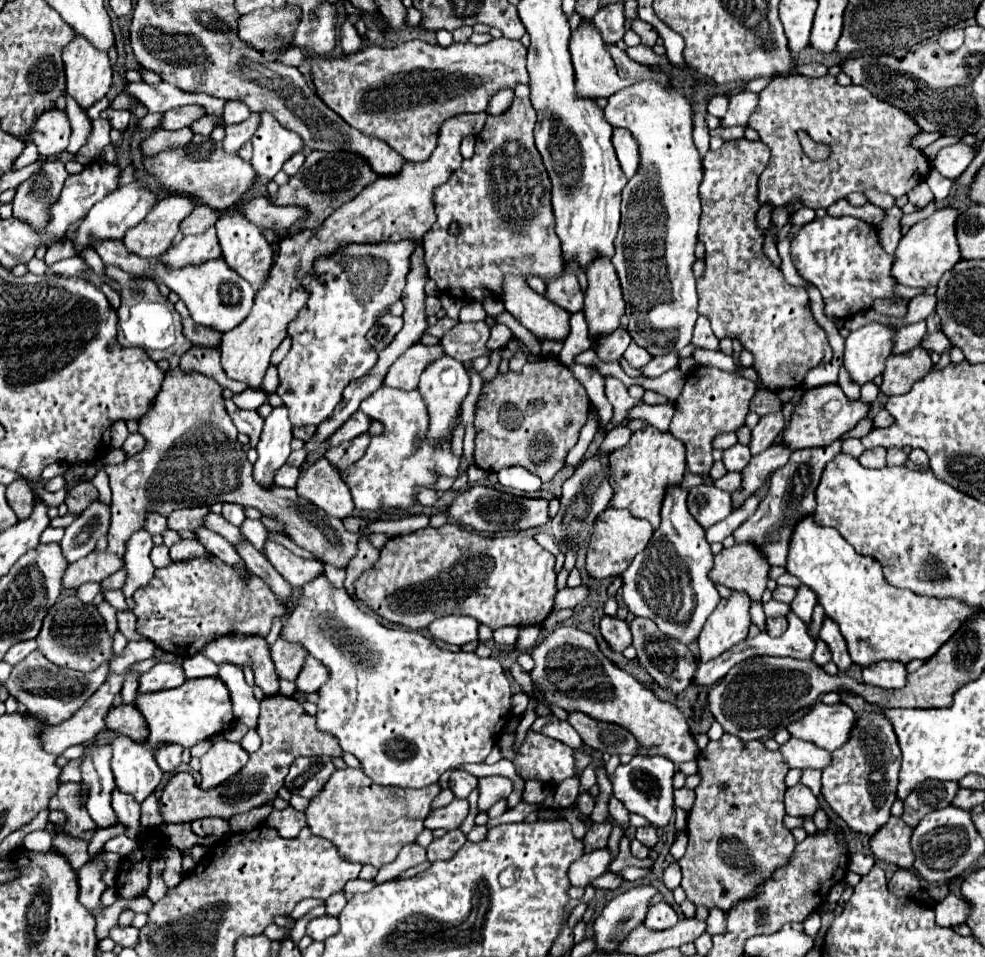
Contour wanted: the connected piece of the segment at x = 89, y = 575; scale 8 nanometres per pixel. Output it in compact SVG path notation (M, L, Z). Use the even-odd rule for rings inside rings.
M92 552L90 556L68 564L62 576L62 586L68 590L76 590L80 584L100 582L120 568L122 568L122 560L118 556L110 552Z

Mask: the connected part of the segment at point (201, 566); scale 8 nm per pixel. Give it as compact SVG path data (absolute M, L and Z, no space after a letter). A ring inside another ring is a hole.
M204 558L172 562L170 566L156 570L154 580L134 592L134 602L136 606L132 612L138 618L138 632L164 652L182 658L200 652L210 640L230 632L266 636L272 618L286 614L286 608L262 580L254 576L250 584L242 584L234 568L220 560L208 562Z

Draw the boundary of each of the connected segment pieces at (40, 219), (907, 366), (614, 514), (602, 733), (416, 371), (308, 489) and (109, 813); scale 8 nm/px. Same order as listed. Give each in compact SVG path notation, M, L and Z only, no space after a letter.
M46 158L42 162L42 168L16 188L12 202L14 214L38 230L42 230L42 224L46 224L46 208L58 198L58 192L68 176L60 160Z
M914 348L904 354L894 354L886 362L884 382L880 390L886 396L906 394L914 382L924 378L932 370L930 354L924 348Z
M606 508L602 516L598 516L594 524L594 532L590 536L588 556L586 556L588 572L596 578L622 574L630 566L630 560L634 560L634 556L646 548L650 536L652 536L652 526L648 520L638 520L628 510Z
M572 712L568 722L576 728L580 738L602 754L630 754L638 756L642 744L622 726L594 720L582 712Z
M414 344L410 346L388 370L384 384L390 388L400 388L400 390L414 390L418 386L420 374L438 358L444 356L444 350L440 344L436 346L424 346L424 344Z
M326 458L318 460L304 474L300 474L296 492L302 498L314 502L326 514L354 512L354 500L350 488L342 480L342 472Z
M94 740L84 742L84 762L82 762L82 784L88 788L88 814L100 826L116 824L116 814L110 806L110 794L114 790L114 776L110 768L110 744L102 746L100 750L92 750L90 744Z

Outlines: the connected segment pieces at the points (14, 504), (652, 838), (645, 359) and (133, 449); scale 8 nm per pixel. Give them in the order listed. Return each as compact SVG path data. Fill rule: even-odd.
M16 478L12 484L6 486L6 500L20 520L30 516L32 504L34 504L34 494L32 494L30 484L24 478Z
M642 826L642 828L636 828L636 834L634 834L644 846L648 848L654 848L654 844L658 842L658 836L656 836L656 828L654 826Z
M630 342L628 350L624 352L624 358L626 358L628 364L634 366L634 368L644 368L644 366L652 360L652 356L650 356L644 348L640 348L636 342Z
M130 434L130 436L126 438L126 442L124 442L122 448L124 448L126 454L134 456L134 454L138 454L144 446L146 446L146 440L142 438L142 434Z

